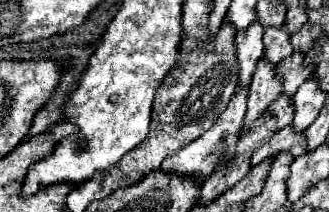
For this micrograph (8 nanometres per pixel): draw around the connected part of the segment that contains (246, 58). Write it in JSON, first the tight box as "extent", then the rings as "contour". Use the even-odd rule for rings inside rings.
{"extent":[235,22,263,88],"contour":[[[253,22],[247,30],[237,32],[235,36],[235,48],[237,48],[237,60],[239,60],[239,88],[249,88],[253,70],[263,56],[263,28],[259,22]]]}

